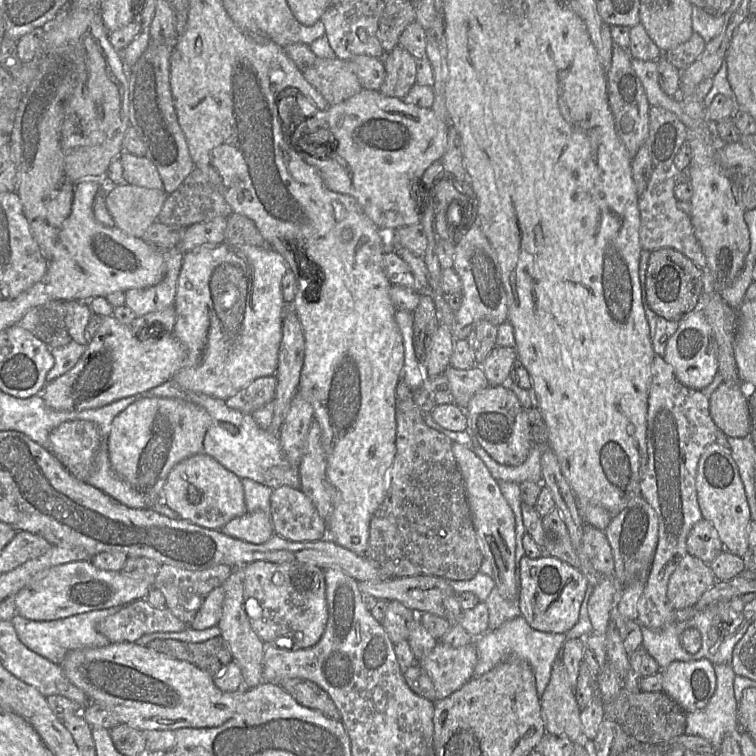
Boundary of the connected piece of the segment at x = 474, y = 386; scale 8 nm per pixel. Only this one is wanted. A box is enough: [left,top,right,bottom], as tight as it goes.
[444,366,489,410]

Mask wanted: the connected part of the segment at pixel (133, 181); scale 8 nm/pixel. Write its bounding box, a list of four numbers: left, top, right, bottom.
[119,151,163,189]

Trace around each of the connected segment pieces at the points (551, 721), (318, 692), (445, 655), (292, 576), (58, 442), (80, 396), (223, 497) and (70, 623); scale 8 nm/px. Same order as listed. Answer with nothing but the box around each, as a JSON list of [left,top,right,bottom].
[[540,659,582,742],[280,678,341,720],[416,640,477,701],[243,561,328,649],[49,420,100,482],[40,315,186,410],[161,452,247,530],[12,606,123,664]]

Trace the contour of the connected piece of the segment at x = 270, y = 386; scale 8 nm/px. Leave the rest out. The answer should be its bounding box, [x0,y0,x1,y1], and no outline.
[226,374,276,414]

